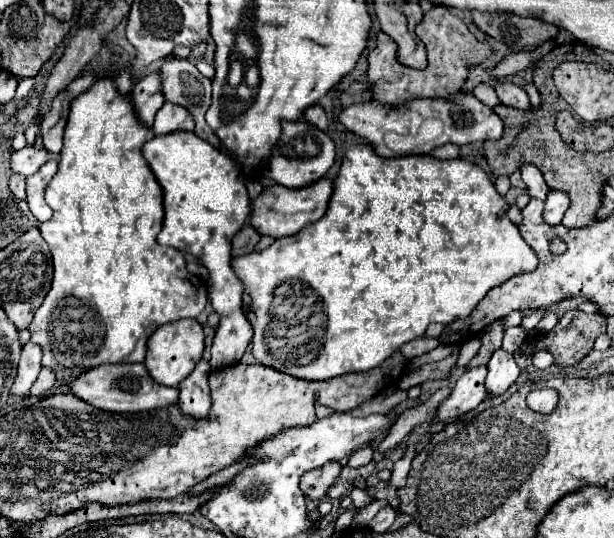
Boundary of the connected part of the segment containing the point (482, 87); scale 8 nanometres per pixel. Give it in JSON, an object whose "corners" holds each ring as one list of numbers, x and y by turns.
{"corners":[[478,84,476,88,474,88,474,96,478,98,478,100,482,100,486,106,490,106,490,108,494,108,500,100,498,100,498,96,496,96,496,92,494,92,494,88,490,86,490,84]]}

